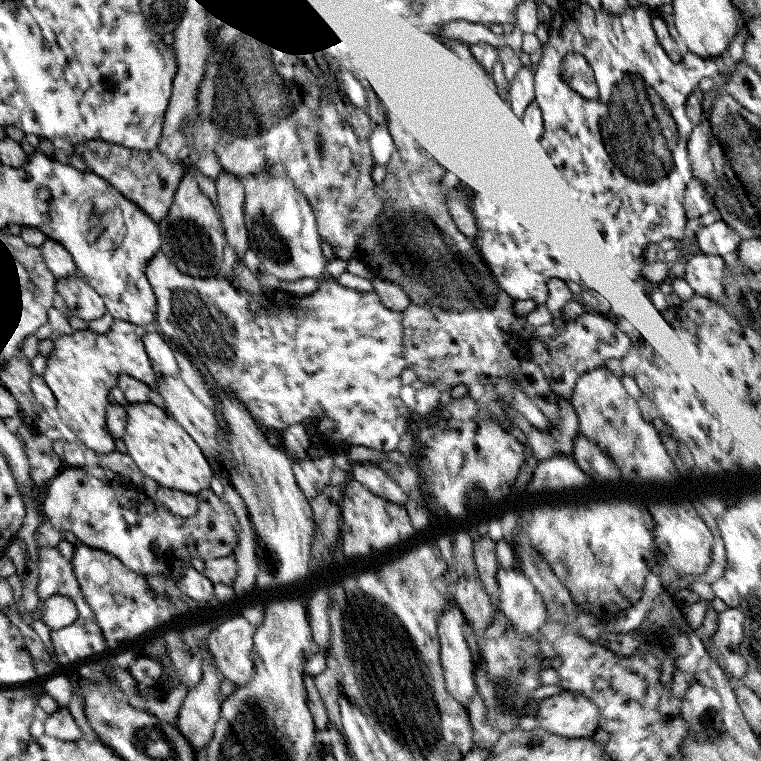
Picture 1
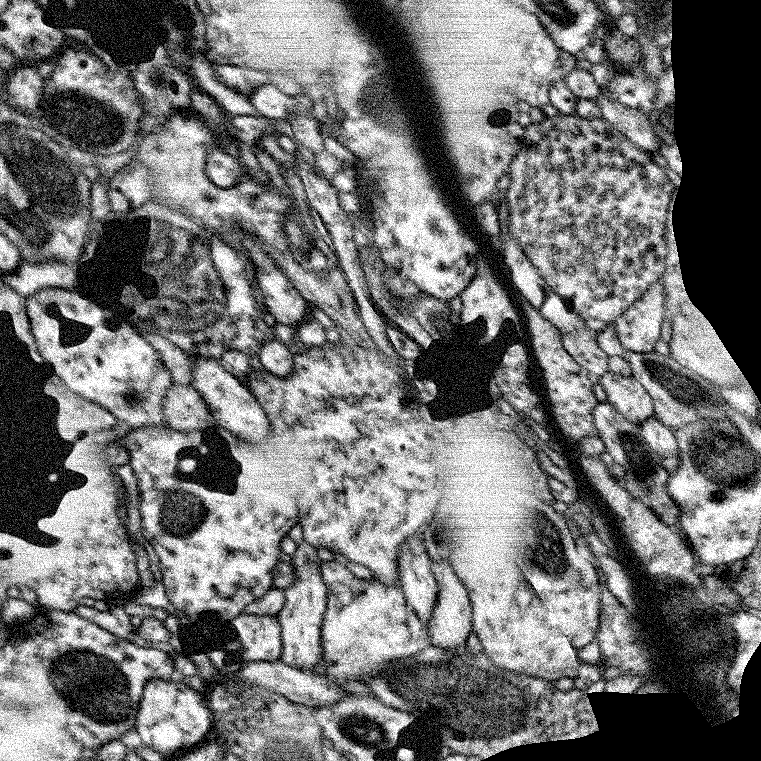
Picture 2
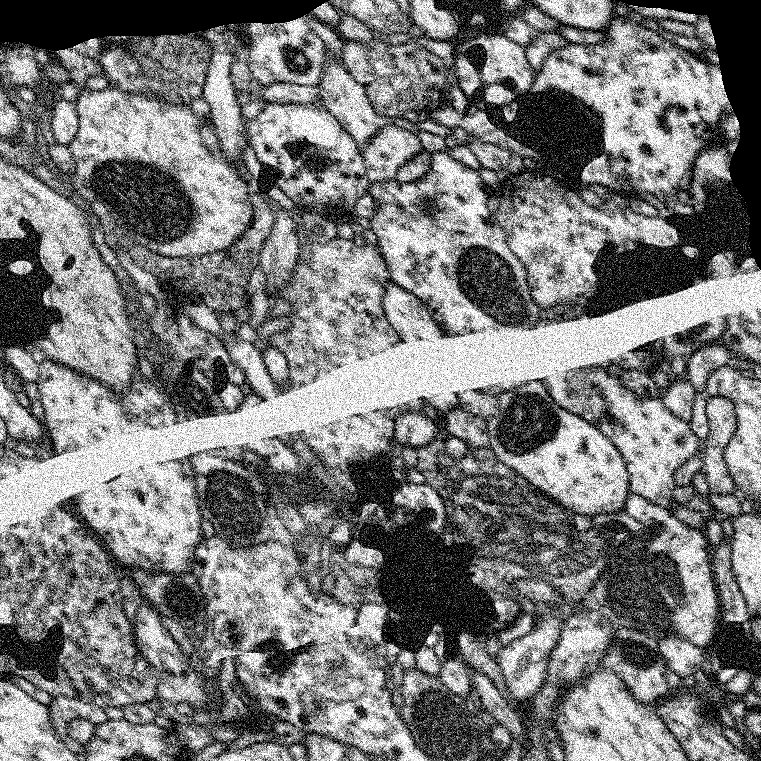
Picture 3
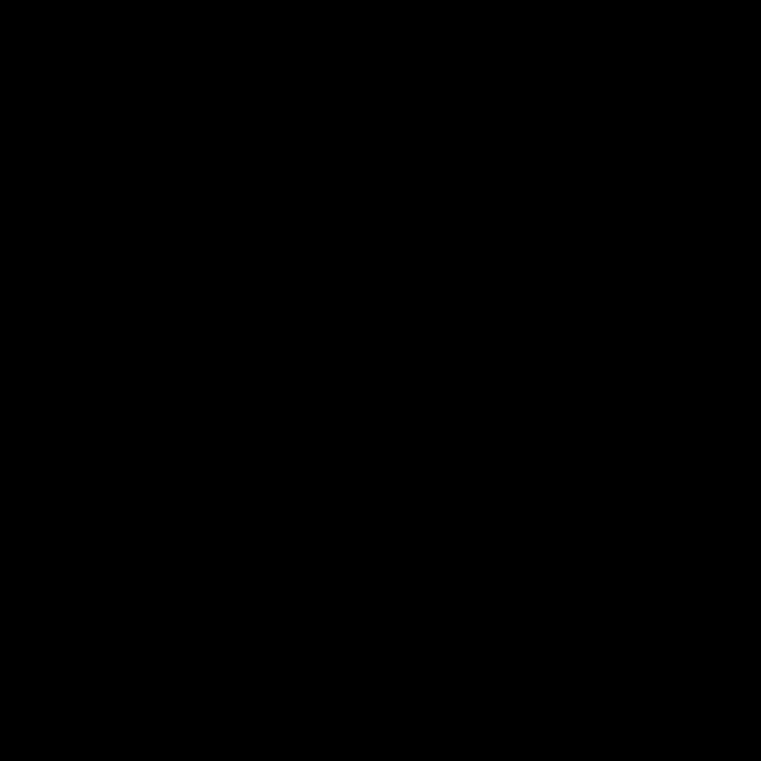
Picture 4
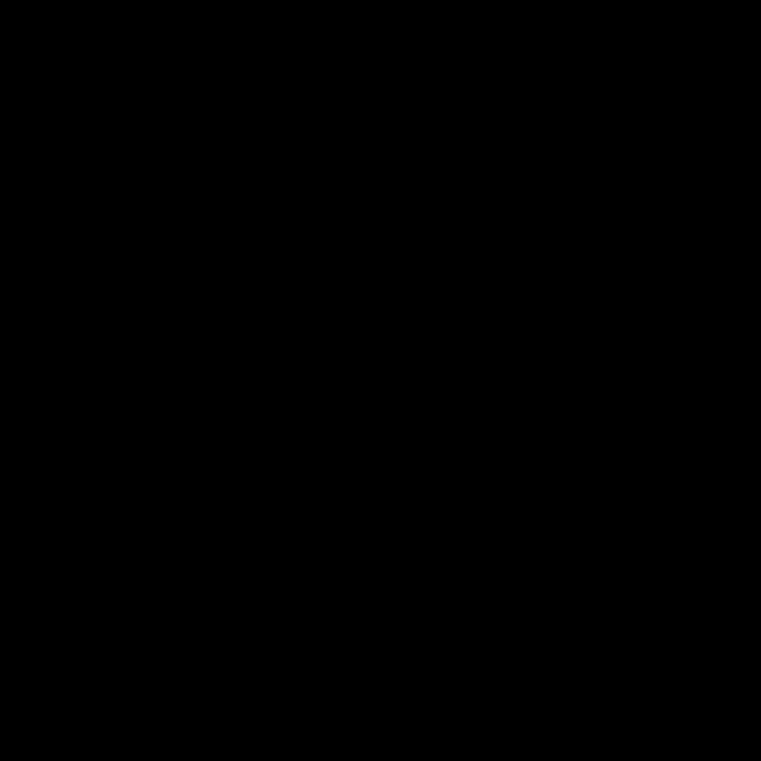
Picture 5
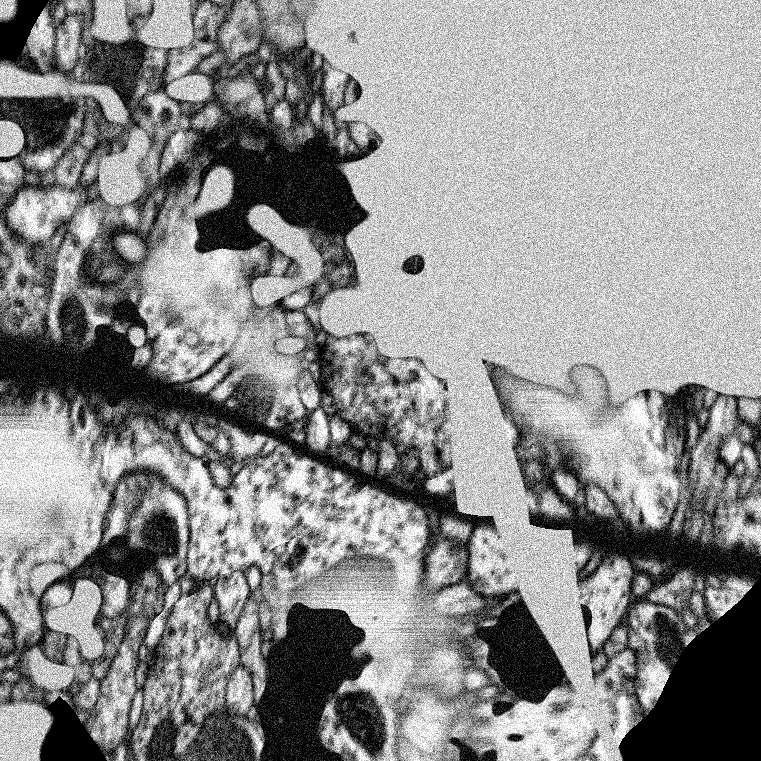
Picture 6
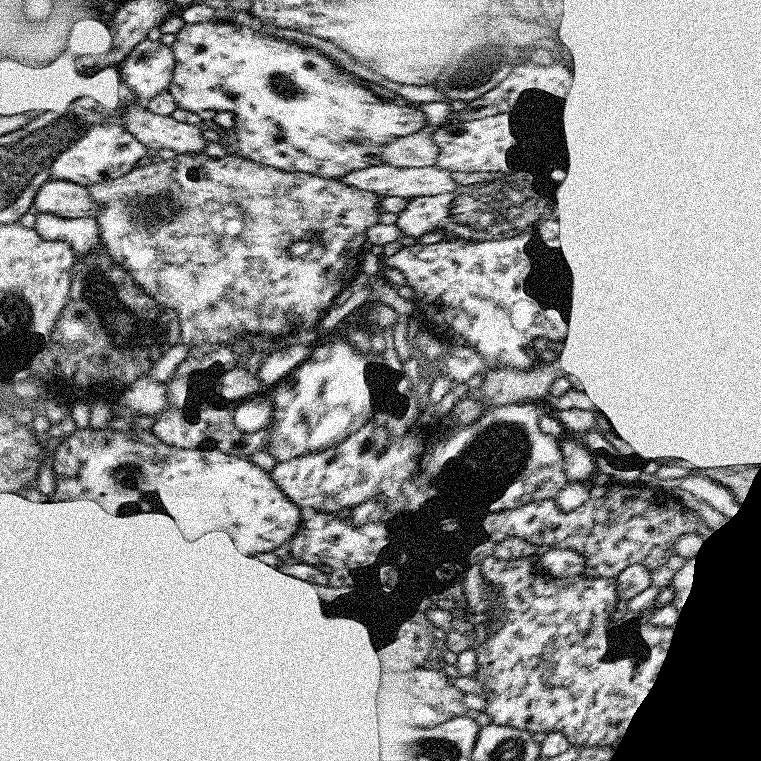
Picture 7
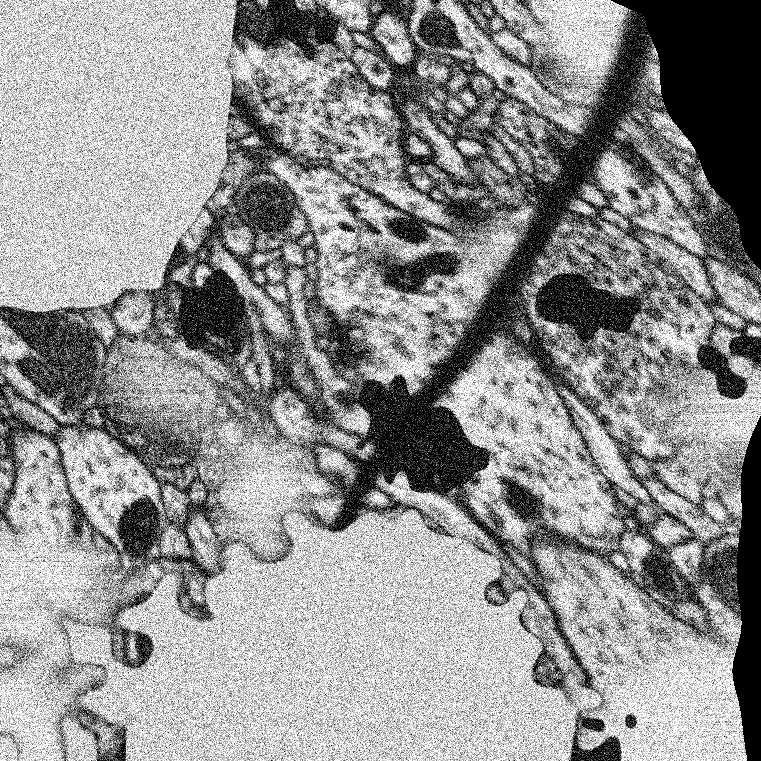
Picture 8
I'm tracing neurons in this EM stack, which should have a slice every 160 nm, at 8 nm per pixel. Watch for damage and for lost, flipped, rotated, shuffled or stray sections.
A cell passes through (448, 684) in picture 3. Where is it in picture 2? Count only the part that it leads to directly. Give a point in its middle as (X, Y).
(274, 104)

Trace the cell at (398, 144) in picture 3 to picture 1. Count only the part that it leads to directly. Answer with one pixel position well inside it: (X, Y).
(232, 645)

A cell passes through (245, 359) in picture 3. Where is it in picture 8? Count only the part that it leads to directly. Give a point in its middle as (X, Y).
(337, 465)

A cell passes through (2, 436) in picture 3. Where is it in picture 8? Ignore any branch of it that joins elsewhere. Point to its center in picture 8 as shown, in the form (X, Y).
(706, 529)

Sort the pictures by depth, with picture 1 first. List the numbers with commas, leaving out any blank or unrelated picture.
1, 6, 7, 2, 8, 3

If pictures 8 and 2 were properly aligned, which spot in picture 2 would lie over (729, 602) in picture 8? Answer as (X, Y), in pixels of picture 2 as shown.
(691, 475)

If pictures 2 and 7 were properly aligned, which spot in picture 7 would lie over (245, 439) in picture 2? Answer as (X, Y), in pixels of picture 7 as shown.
(324, 171)

